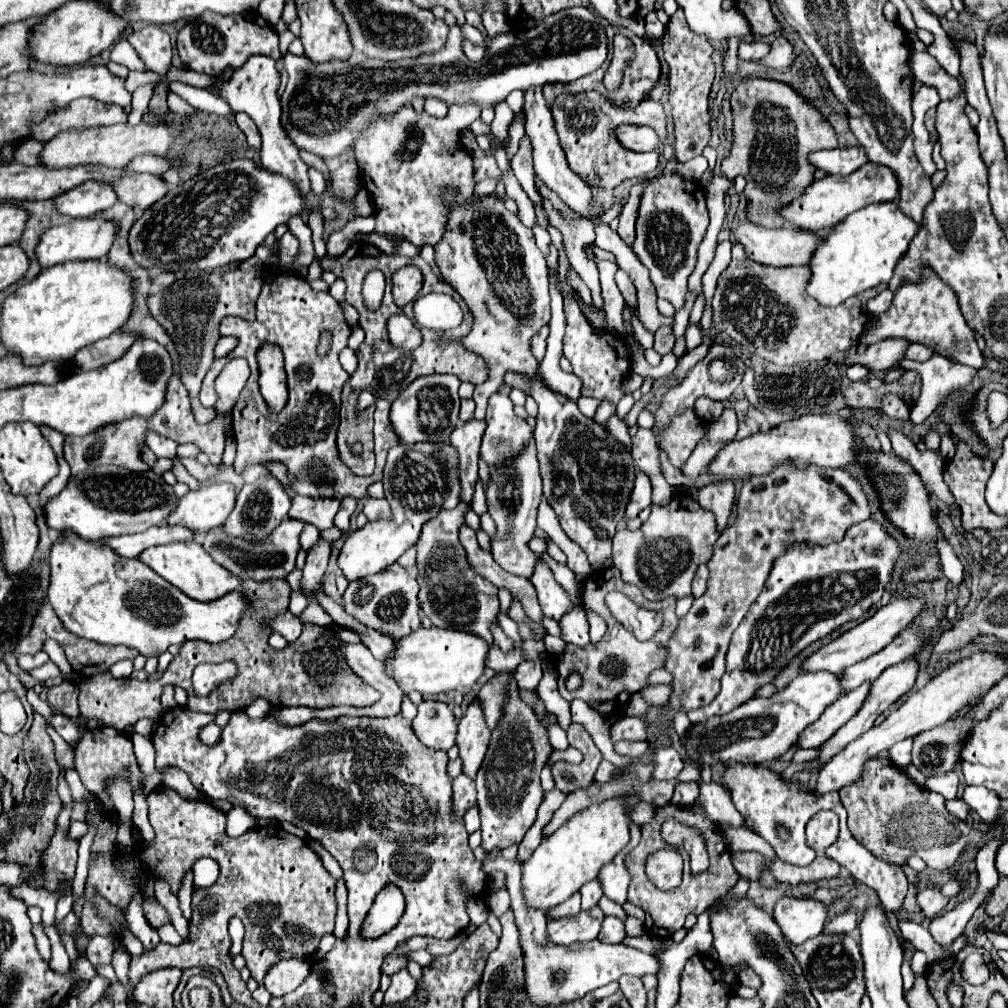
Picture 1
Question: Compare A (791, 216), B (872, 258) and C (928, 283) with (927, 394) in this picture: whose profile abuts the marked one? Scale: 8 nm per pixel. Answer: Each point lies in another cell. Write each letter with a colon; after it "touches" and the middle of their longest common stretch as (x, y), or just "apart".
A: apart
B: apart
C: touches (955, 361)

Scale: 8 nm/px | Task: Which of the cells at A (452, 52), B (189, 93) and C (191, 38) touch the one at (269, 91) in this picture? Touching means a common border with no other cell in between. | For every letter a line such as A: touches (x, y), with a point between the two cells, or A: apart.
A: touches (283, 127)
B: touches (225, 102)
C: touches (254, 55)

